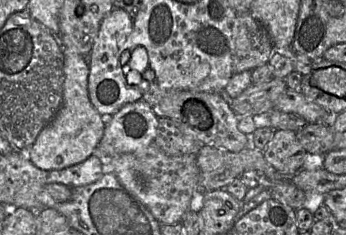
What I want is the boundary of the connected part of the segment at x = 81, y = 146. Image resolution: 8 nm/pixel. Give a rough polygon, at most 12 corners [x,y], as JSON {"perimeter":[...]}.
{"perimeter":[[63,46],[63,101],[27,150],[61,170],[98,148],[106,117],[88,92],[89,66]]}

